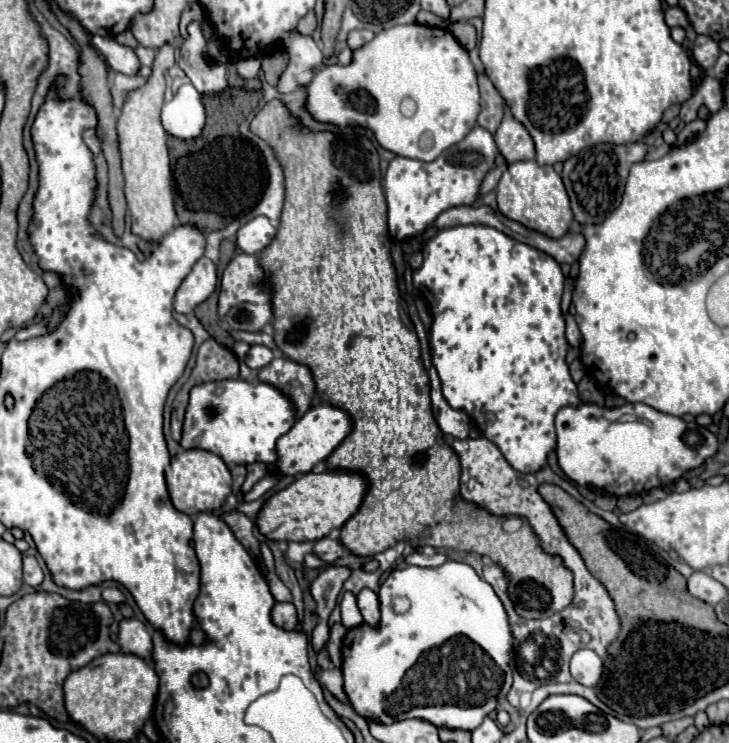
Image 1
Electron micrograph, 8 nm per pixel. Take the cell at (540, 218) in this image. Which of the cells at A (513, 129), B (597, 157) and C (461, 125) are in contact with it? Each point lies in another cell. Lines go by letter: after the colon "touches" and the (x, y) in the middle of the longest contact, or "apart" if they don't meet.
A: touches (521, 160)
B: touches (567, 195)
C: apart

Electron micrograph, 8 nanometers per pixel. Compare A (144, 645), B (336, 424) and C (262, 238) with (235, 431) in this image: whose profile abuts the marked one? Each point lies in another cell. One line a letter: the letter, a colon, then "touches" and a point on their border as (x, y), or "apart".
A: apart
B: touches (278, 439)
C: apart

